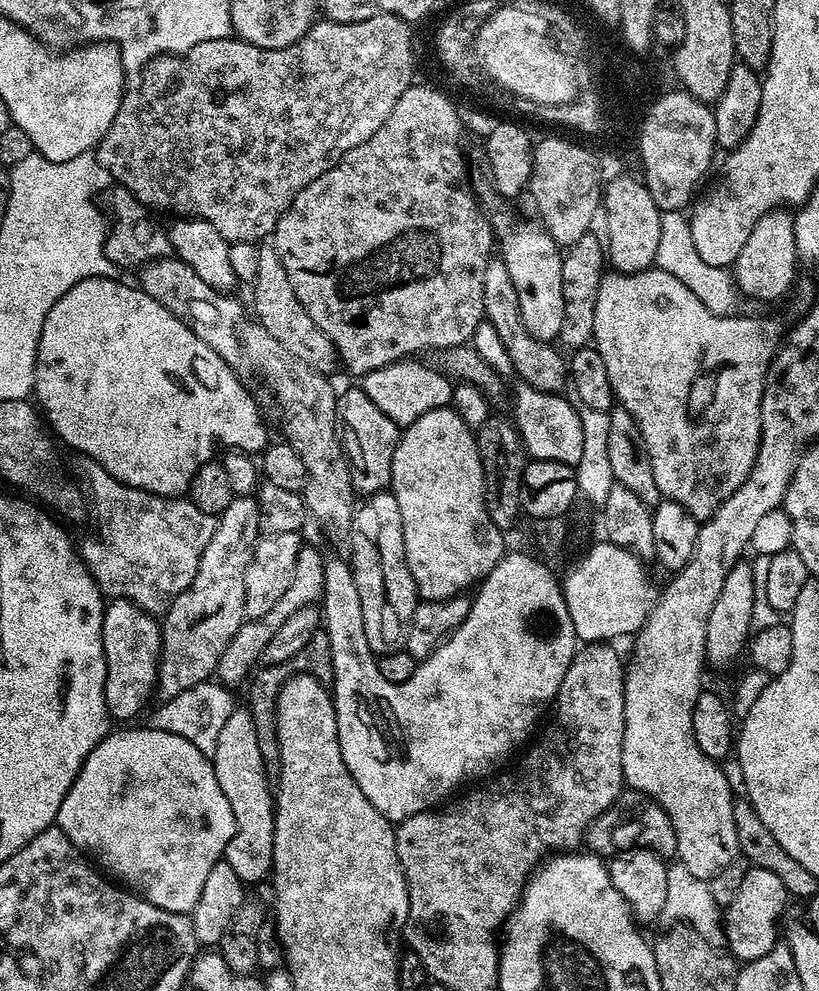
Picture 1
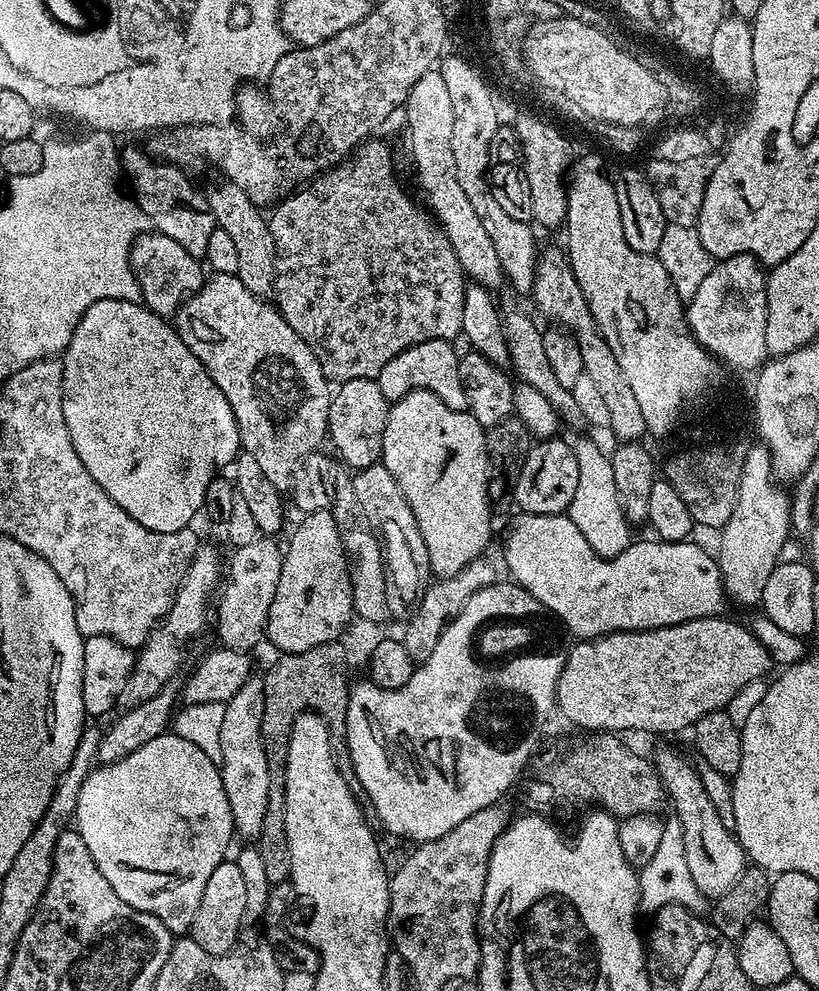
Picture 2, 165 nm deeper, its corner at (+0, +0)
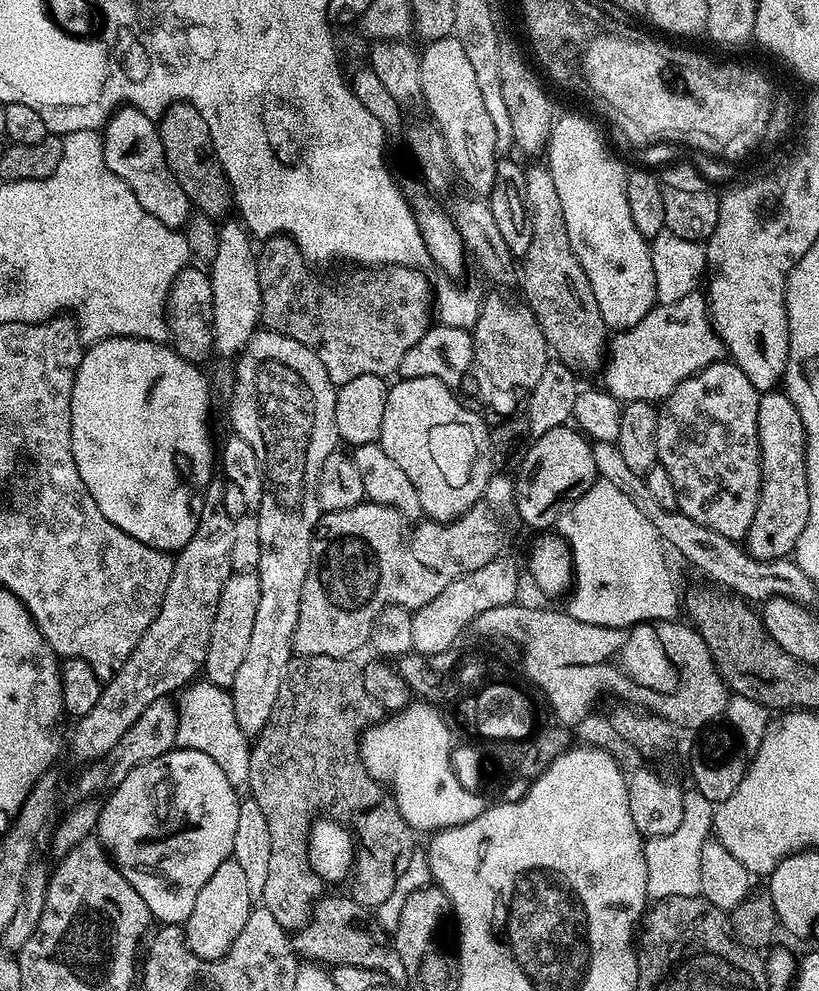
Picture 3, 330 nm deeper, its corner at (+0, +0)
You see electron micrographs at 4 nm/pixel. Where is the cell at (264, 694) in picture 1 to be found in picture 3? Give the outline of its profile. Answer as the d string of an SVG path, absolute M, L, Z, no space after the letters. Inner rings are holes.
M295 655L290 663L286 666L288 674L288 688L284 688L284 692L278 690L278 702L274 702L274 710L270 710L270 718L266 718L266 726L262 726L262 730L251 741L250 747L250 774L248 775L247 791L250 790L250 798L254 802L258 802L259 808L262 810L263 816L266 818L266 827L270 830L270 871L266 877L266 890L262 897L262 906L266 910L270 910L270 914L274 914L274 918L278 918L278 922L283 928L295 930L301 928L312 916L312 905L316 903L325 891L325 881L321 880L319 874L310 866L310 858L308 857L308 831L312 829L312 823L321 814L335 822L343 824L354 837L354 871L350 876L351 895L363 904L369 910L376 910L380 903L386 901L397 885L398 878L401 877L410 861L412 852L418 847L418 836L412 827L406 822L406 818L402 818L402 814L398 810L396 801L389 798L385 791L376 785L365 768L365 764L360 758L360 738L365 728L370 724L377 723L381 719L382 709L378 706L378 702L374 702L374 698L370 698L370 694L366 694L366 682L362 682L362 668L358 663L352 664L351 657L330 656L330 655Z

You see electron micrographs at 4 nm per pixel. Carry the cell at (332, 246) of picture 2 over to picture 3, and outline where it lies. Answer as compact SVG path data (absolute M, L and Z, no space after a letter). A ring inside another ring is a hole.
M291 235L273 236L265 239L263 244L264 249L260 248L258 252L257 270L258 286L261 287L260 319L265 329L281 332L314 350L314 354L318 354L318 362L326 366L326 374L334 386L362 378L362 374L392 378L399 373L406 350L410 350L410 346L428 332L434 316L434 288L428 285L421 269L408 268L405 264L376 266L371 270L356 270L353 276L337 284L327 284L311 272L313 269L306 263Z

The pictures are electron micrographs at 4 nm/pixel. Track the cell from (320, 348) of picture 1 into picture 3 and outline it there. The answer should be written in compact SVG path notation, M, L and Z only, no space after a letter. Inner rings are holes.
M172 104L165 108L158 120L162 150L166 154L166 166L170 174L185 191L193 207L204 216L218 220L231 211L232 191L229 177L225 169L216 160L216 151L210 138L210 126L206 126L206 118L194 110L192 104Z

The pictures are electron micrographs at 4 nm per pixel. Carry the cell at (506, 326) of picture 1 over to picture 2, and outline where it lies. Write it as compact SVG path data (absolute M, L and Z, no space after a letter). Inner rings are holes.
M439 70L422 74L422 78L414 82L408 97L404 99L402 115L408 123L408 148L412 151L416 180L428 199L427 207L431 215L442 227L444 237L450 242L454 254L458 254L458 262L464 268L465 275L471 283L489 290L505 287L502 262L494 251L494 242L490 242L490 234L486 234L470 198L466 198L462 186L458 186L453 149L454 105L451 104L450 94L446 90L446 78L442 78Z

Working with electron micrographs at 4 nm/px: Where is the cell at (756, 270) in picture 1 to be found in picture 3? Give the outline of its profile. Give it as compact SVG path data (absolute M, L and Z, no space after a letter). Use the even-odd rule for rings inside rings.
M695 291L673 304L657 303L633 328L617 331L611 337L602 364L602 388L621 402L662 402L686 378L725 356L724 343L712 331L708 301Z

